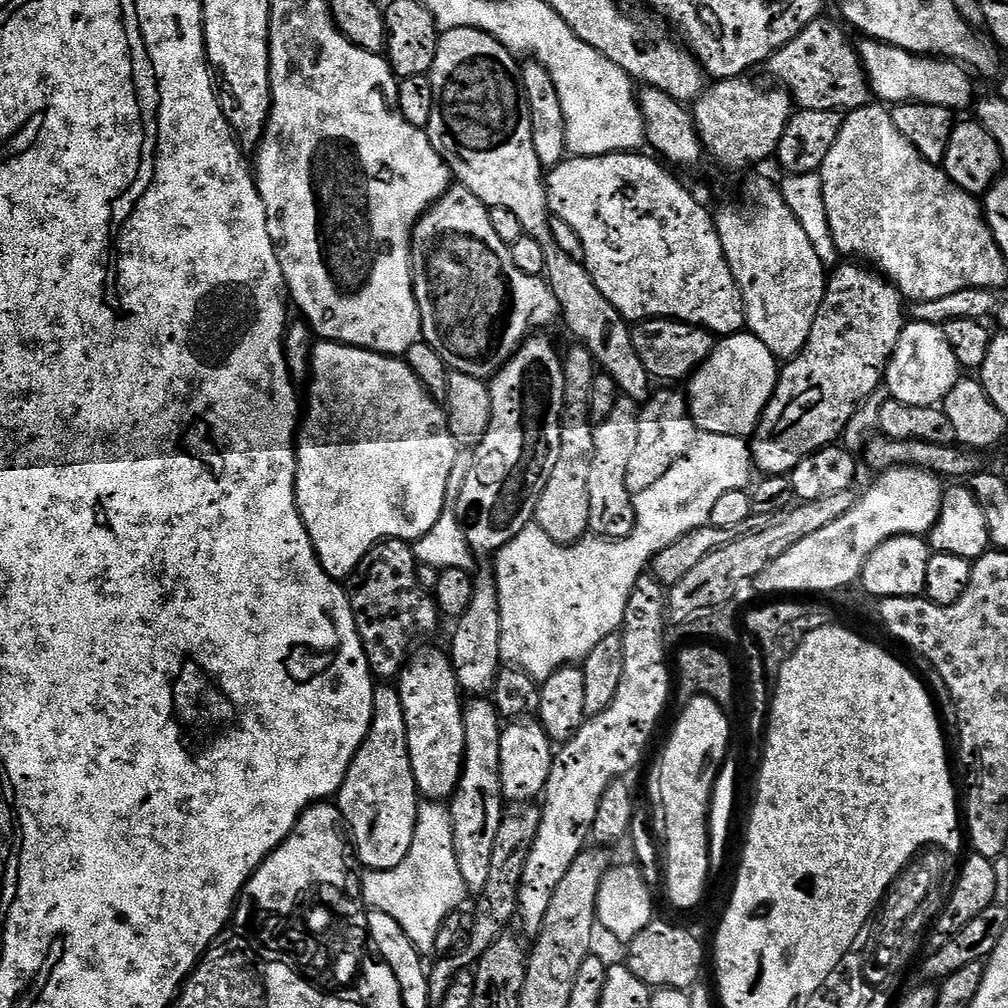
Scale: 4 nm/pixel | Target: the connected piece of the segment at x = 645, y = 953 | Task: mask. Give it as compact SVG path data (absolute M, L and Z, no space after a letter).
M653 918L646 930L641 930L632 940L627 941L626 963L632 973L650 989L683 988L691 989L697 983L704 968L704 948L692 932L671 924L668 920Z

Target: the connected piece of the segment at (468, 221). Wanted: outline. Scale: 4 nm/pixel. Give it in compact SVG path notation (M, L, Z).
M453 186L416 221L412 237L412 285L420 311L420 335L453 372L487 381L500 371L533 330L557 323L560 303L539 276L522 274L512 261L509 245L498 238L488 208L468 188Z

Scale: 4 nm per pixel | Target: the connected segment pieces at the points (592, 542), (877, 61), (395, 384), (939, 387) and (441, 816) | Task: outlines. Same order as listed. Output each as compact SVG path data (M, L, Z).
M704 434L696 439L690 450L686 450L686 454L682 454L682 458L678 458L678 462L674 462L674 466L670 466L670 470L666 470L666 474L662 474L662 478L658 478L658 482L654 482L654 486L642 490L642 494L634 498L636 525L625 540L613 542L603 538L585 538L577 544L565 546L551 540L546 530L539 528L535 522L527 524L518 538L511 540L494 556L498 606L502 614L501 661L520 668L537 682L548 680L550 674L560 668L583 662L602 638L615 636L623 629L630 590L634 590L638 578L645 575L652 558L666 550L666 546L678 542L678 538L690 534L690 530L705 527L718 498L722 498L722 494L730 494L730 490L745 491L753 483L752 472L754 465L747 439Z
M861 39L858 55L868 78L868 86L877 101L888 106L898 104L933 104L959 110L973 103L972 80L969 69L955 60L945 60L934 56L918 56L895 48L889 44L881 44L878 40Z
M326 340L317 343L312 349L308 386L308 409L305 412L303 409L302 412L296 446L296 505L310 534L310 542L314 546L322 570L326 570L332 580L344 582L358 566L358 562L362 562L362 558L366 558L370 549L381 540L415 542L428 533L434 522L438 522L446 504L446 486L450 482L450 470L458 459L458 445L452 431L448 429L445 409L435 404L422 382L418 382L414 370L410 370L410 366L403 359L383 356L381 352L372 352L368 348L354 348L350 344L337 344L335 340Z
M905 323L886 373L887 395L891 399L906 406L935 408L943 405L946 394L954 390L954 386L961 378L960 363L958 358L954 358L954 350L950 350L950 346L946 343L941 325Z
M424 802L416 809L414 842L410 842L410 854L394 866L394 870L365 871L360 878L365 891L367 907L374 912L390 914L398 926L414 942L421 957L428 958L436 952L438 930L451 912L457 911L466 897L462 874L458 870L458 858L454 850L452 816L440 802Z

